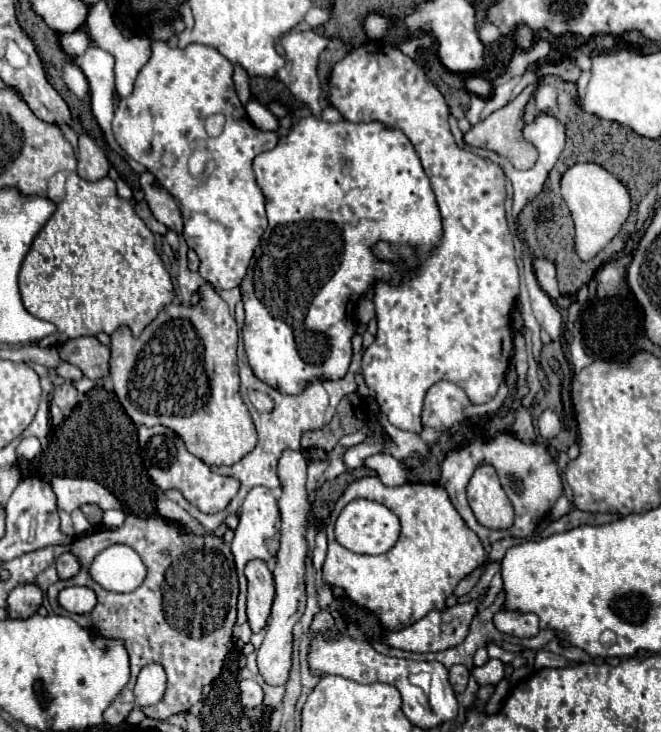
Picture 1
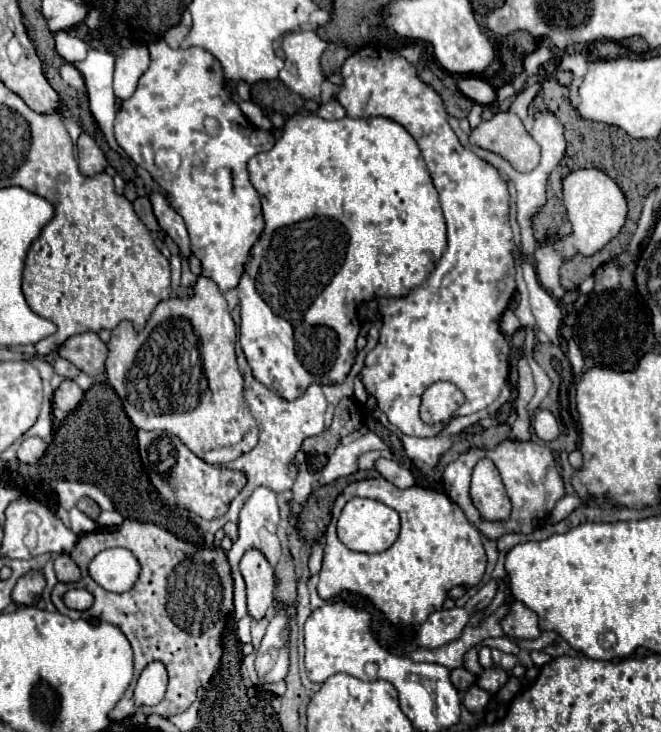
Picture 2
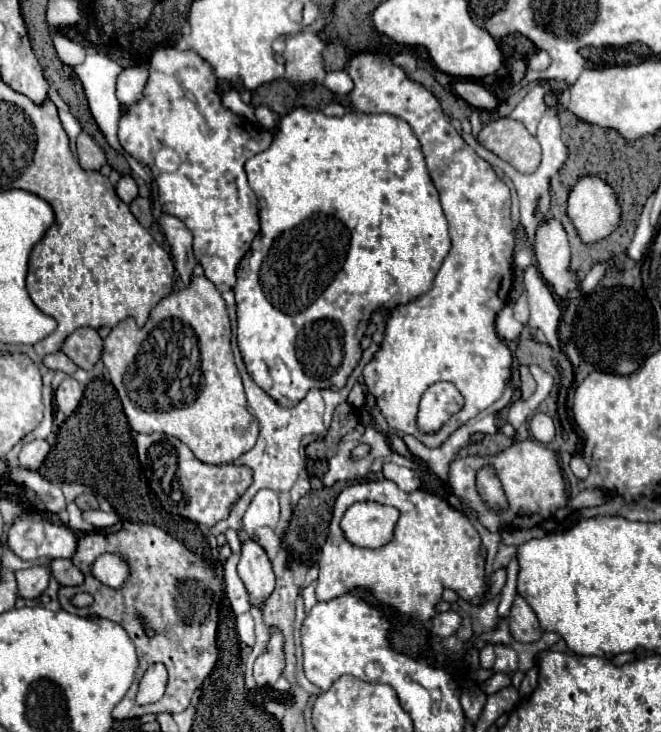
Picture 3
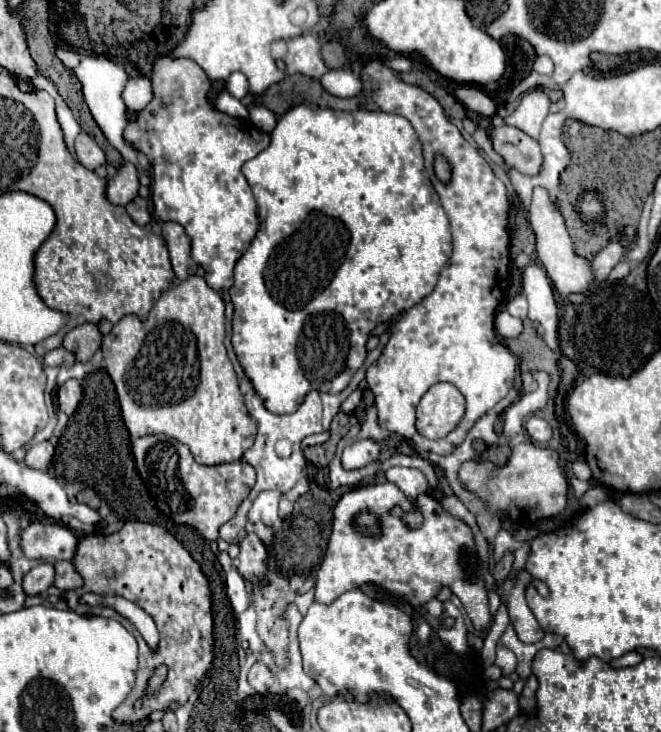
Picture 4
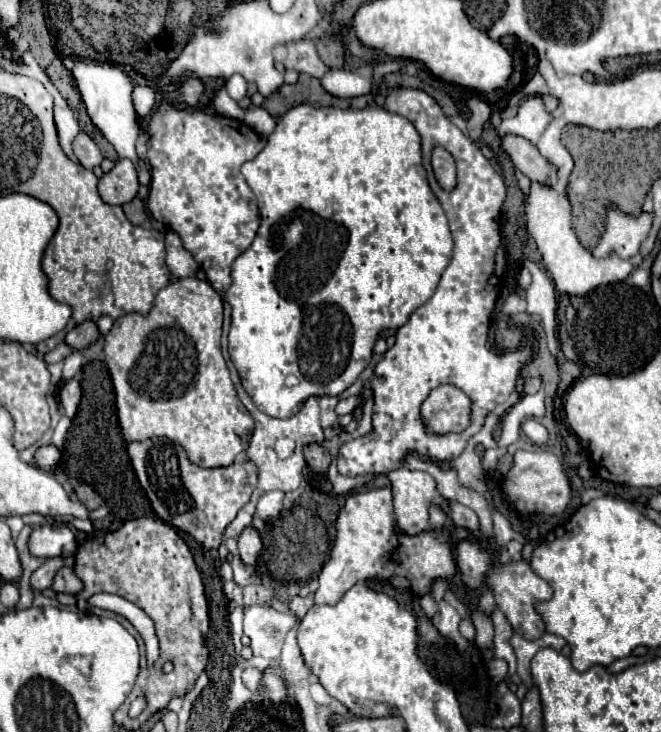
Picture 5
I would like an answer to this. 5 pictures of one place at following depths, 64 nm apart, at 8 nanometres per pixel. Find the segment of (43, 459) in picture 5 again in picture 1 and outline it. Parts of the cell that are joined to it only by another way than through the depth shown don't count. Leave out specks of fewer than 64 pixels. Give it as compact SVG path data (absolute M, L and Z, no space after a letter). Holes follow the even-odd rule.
M24 438L24 440L20 442L20 446L18 446L16 452L18 452L20 458L32 460L40 450L42 450L42 446L40 446L40 440L38 440L38 438Z

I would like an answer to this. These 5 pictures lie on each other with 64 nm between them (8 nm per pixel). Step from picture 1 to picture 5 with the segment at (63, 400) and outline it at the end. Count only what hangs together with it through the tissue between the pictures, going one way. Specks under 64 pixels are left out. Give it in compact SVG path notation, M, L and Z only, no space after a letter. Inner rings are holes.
M68 380L60 388L60 404L62 404L68 418L74 418L76 408L80 404L80 398L82 398L82 392L80 392L80 382L78 380Z

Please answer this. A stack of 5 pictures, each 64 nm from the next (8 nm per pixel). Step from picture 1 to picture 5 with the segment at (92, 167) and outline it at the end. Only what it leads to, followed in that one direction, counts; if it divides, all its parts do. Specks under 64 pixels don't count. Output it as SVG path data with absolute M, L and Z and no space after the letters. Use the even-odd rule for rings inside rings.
M80 132L80 134L74 138L72 148L74 148L74 154L76 154L78 162L80 162L84 168L90 168L90 170L92 170L92 168L100 166L102 160L104 160L102 152L98 150L98 146L94 144L94 140L92 140L86 132Z

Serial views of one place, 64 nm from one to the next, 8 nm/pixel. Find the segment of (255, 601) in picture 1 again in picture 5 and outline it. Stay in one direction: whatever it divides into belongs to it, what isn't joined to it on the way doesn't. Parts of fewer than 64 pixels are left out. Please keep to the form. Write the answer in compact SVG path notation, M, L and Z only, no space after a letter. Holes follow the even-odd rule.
M244 528L244 532L238 538L238 548L240 548L240 558L246 566L254 568L256 566L256 556L260 556L260 548L262 548L262 540L260 534L254 528Z

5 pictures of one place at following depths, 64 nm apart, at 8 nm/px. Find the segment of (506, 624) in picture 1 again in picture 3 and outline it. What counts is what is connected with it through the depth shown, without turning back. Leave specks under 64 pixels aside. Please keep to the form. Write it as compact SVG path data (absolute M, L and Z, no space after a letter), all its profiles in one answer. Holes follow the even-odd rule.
M516 596L510 610L510 632L520 642L536 642L542 636L538 618L534 610L526 604L522 596Z

